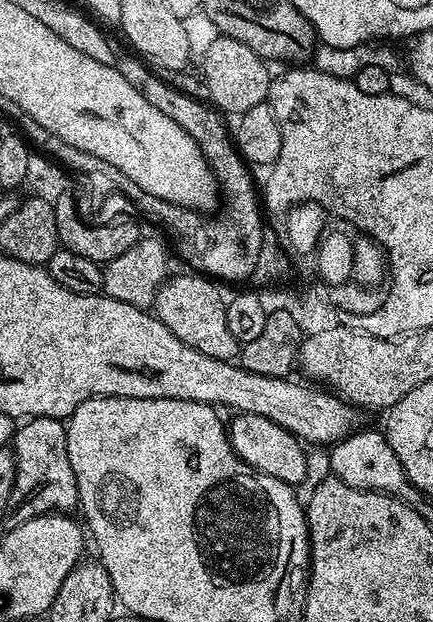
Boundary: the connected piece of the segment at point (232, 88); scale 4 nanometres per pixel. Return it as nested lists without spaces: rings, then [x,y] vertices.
[[[220,35],[201,56],[201,63],[203,63],[203,83],[207,86],[206,98],[220,112],[228,116],[232,115],[231,117],[238,117],[245,113],[245,109],[253,109],[253,105],[267,102],[273,71],[267,68],[270,67],[268,60],[253,53],[249,45],[228,35]]]

